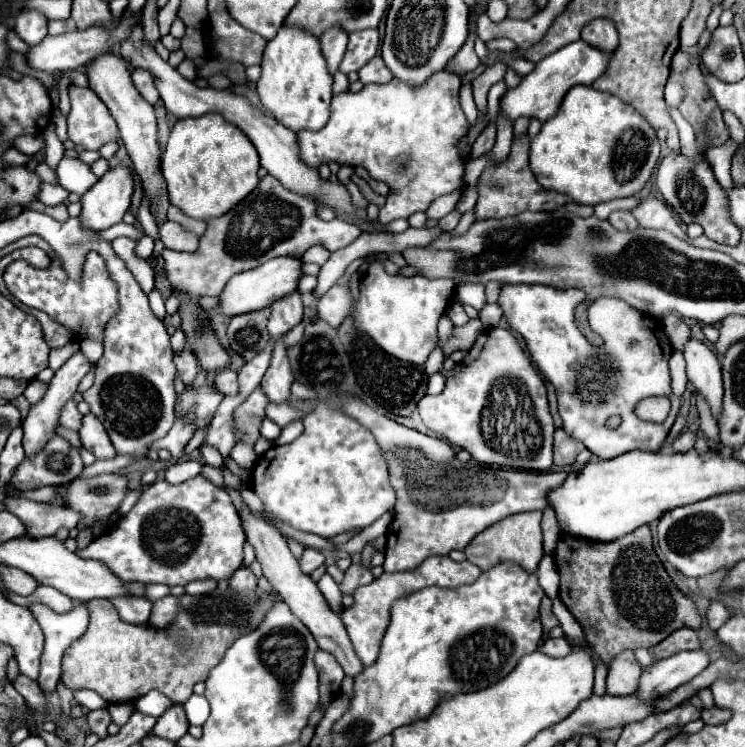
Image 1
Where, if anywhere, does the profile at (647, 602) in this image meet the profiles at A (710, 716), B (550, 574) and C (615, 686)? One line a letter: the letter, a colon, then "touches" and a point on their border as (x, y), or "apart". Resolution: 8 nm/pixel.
A: apart
B: touches (558, 573)
C: touches (617, 655)

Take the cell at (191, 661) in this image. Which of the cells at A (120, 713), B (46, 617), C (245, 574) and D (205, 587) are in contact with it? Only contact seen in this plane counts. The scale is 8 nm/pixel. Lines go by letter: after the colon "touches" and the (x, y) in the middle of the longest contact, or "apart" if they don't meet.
A: touches (121, 703)
B: touches (75, 639)
C: touches (242, 589)
D: touches (200, 595)

